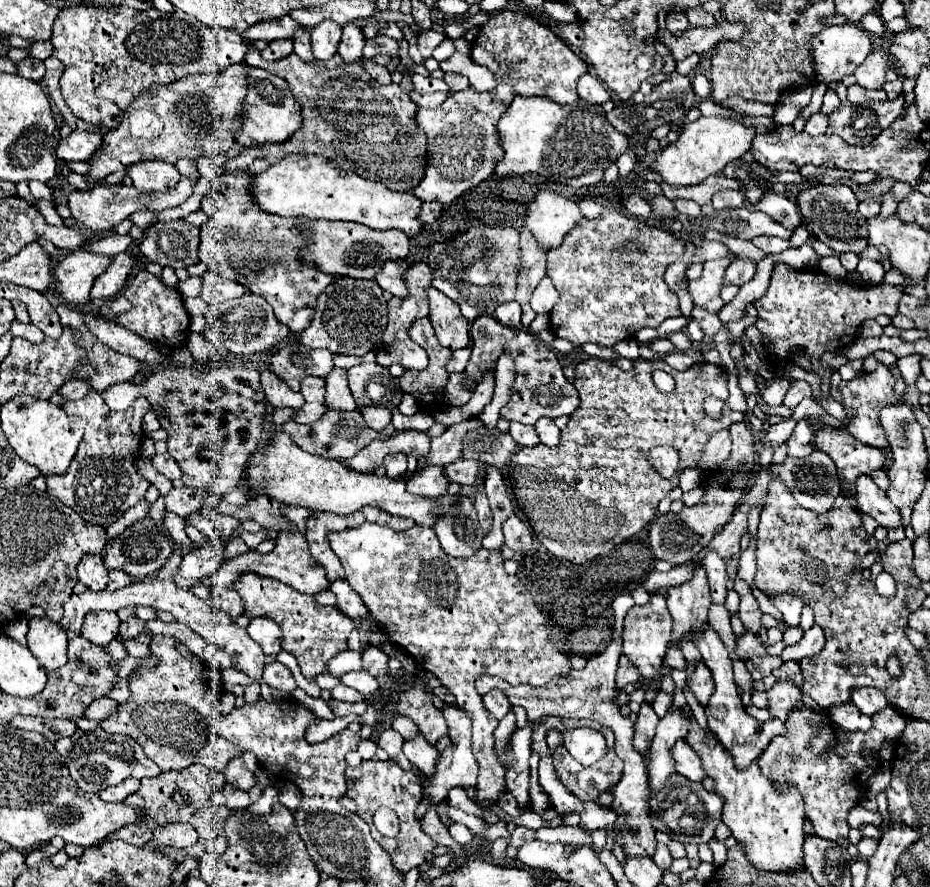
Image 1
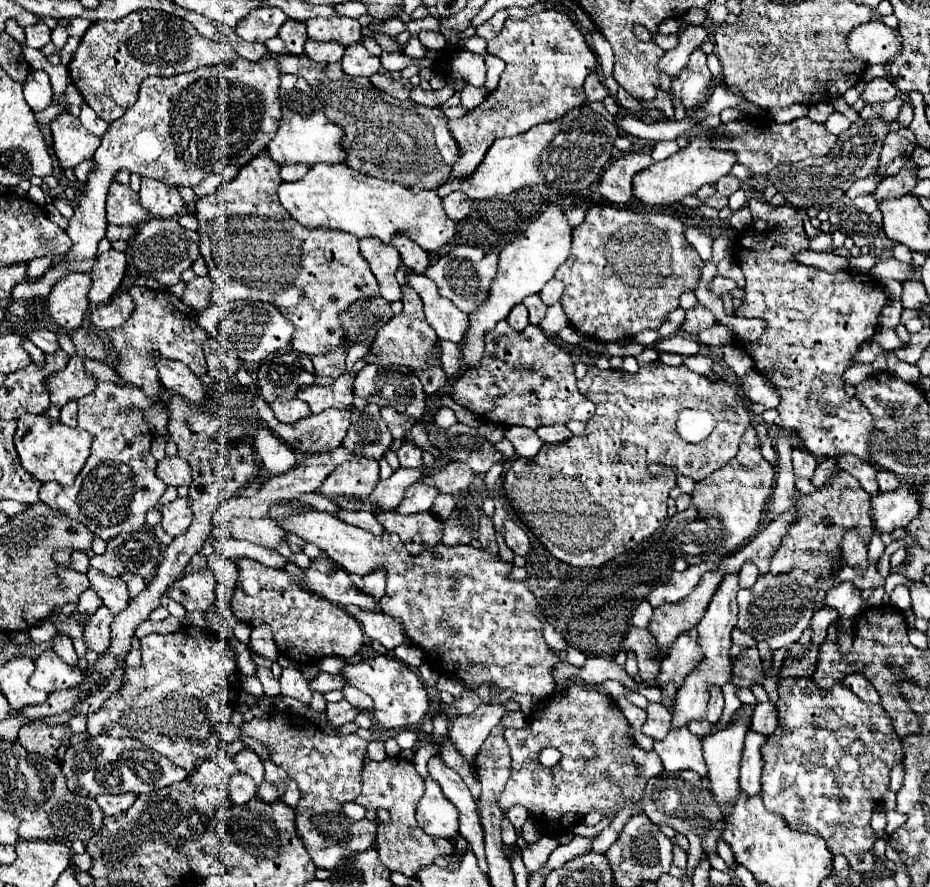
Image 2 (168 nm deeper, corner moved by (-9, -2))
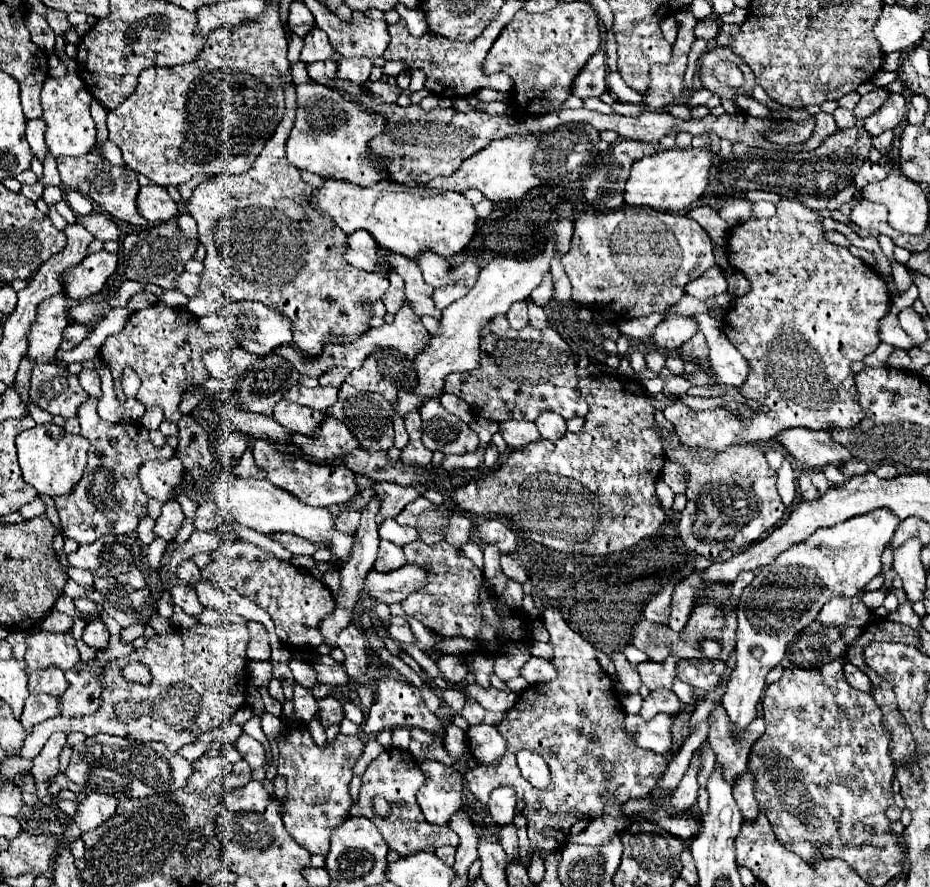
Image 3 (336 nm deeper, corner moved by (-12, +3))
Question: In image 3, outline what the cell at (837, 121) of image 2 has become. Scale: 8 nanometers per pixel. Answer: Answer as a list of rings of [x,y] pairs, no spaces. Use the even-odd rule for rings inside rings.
[[[836,108],[834,118],[836,118],[838,128],[852,128],[856,124],[856,118],[854,118],[852,110],[848,110],[848,108]]]

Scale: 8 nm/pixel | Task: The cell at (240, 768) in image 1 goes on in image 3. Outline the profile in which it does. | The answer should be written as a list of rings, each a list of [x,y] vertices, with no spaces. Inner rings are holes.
[[[242,734],[236,742],[238,746],[238,752],[242,754],[242,758],[252,766],[252,768],[262,768],[264,764],[264,748],[258,740],[254,740],[252,736],[248,734]]]

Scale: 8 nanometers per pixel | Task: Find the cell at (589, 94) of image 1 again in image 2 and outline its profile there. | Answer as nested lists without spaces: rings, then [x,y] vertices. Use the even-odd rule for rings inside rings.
[[[593,71],[587,79],[585,79],[585,95],[587,95],[587,101],[603,101],[605,97],[609,97],[609,89],[601,83],[599,75]]]

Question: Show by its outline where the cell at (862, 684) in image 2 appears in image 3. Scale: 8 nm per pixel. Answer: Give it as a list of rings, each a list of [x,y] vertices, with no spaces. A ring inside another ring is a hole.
[[[850,662],[844,664],[844,676],[846,676],[846,682],[852,688],[862,690],[862,692],[870,692],[870,680],[868,680],[868,676],[862,670],[858,670],[856,666],[852,666]]]

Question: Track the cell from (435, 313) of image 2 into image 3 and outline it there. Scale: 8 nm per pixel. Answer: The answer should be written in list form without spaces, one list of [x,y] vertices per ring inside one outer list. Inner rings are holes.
[[[386,254],[384,262],[404,278],[404,302],[410,304],[418,316],[428,314],[432,318],[440,318],[440,310],[432,302],[432,286],[424,282],[418,264],[410,262],[410,258],[402,258],[400,254]]]

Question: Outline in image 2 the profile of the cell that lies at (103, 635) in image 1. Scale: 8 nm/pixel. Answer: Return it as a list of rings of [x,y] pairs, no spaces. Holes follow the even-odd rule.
[[[101,605],[95,611],[95,615],[85,625],[85,631],[83,631],[83,639],[85,639],[89,649],[93,649],[97,653],[105,653],[109,649],[113,617],[115,617],[115,613],[111,609],[107,609],[105,605]]]

